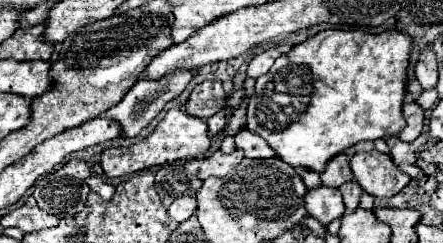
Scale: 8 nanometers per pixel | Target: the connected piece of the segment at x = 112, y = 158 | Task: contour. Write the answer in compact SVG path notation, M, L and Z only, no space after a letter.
M171 108L165 118L159 122L159 126L143 140L139 140L137 144L131 144L127 148L107 148L101 152L101 168L105 172L105 176L109 178L121 178L133 172L139 172L143 168L151 168L151 166L161 166L173 160L181 160L181 158L199 158L203 156L211 146L211 136L207 132L207 124L195 116L185 114L179 108Z

